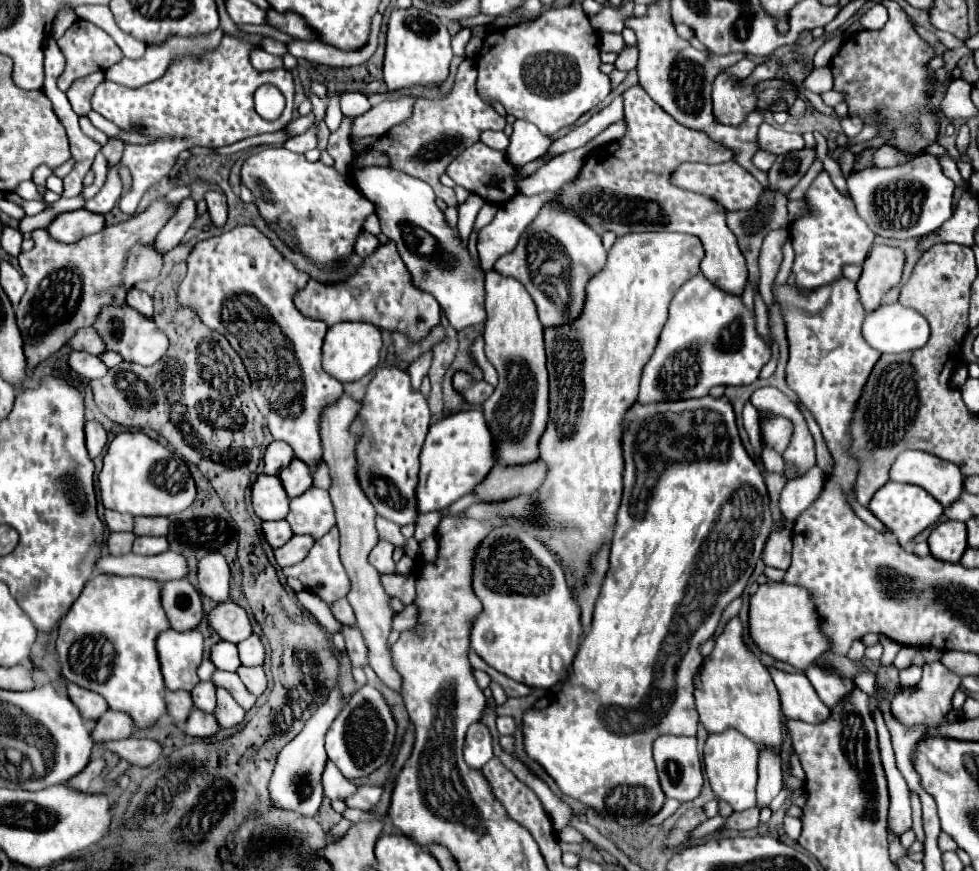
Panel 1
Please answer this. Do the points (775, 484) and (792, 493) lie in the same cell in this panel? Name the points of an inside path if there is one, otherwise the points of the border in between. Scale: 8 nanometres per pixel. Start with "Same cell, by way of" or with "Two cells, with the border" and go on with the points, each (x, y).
Two cells, with the border (782, 515), (781, 509), (779, 508), (778, 499), (781, 490), (783, 490), (783, 488), (785, 487), (786, 481)

